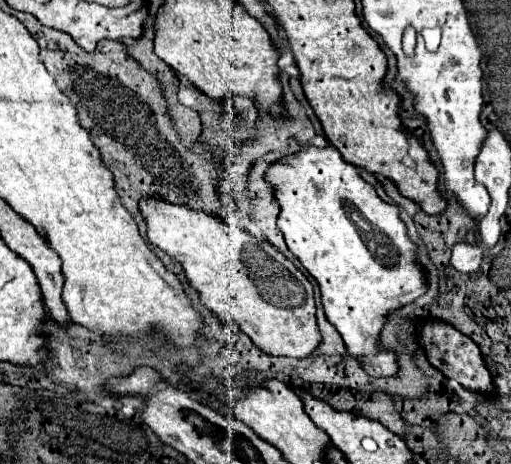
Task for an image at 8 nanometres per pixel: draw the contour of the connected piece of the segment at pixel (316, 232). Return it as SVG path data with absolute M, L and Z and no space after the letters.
M306 145L302 151L274 161L264 179L274 185L274 199L280 205L278 227L284 233L286 245L292 255L300 259L306 271L318 281L326 319L342 335L346 347L354 357L362 359L364 369L372 377L388 377L398 369L396 355L380 351L378 335L384 325L386 313L412 303L426 291L422 267L414 261L414 243L406 235L406 227L398 217L398 207L384 203L374 187L366 183L354 165L346 163L332 147Z

